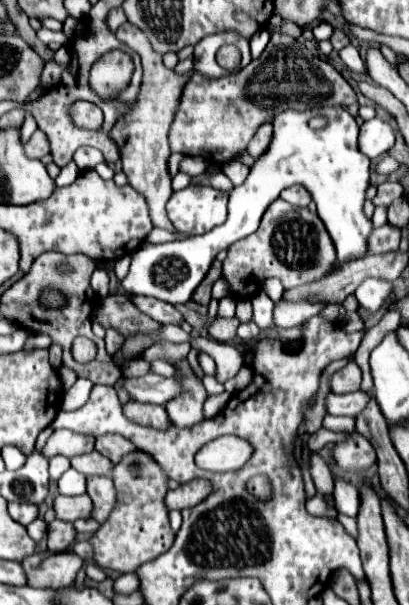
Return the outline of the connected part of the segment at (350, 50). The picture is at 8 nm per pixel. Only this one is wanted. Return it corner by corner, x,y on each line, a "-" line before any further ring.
346,45
346,47
340,51
340,57
342,57
342,61
344,61
352,71
364,73
364,63
362,63
360,53
358,53
358,49
356,49
354,45

